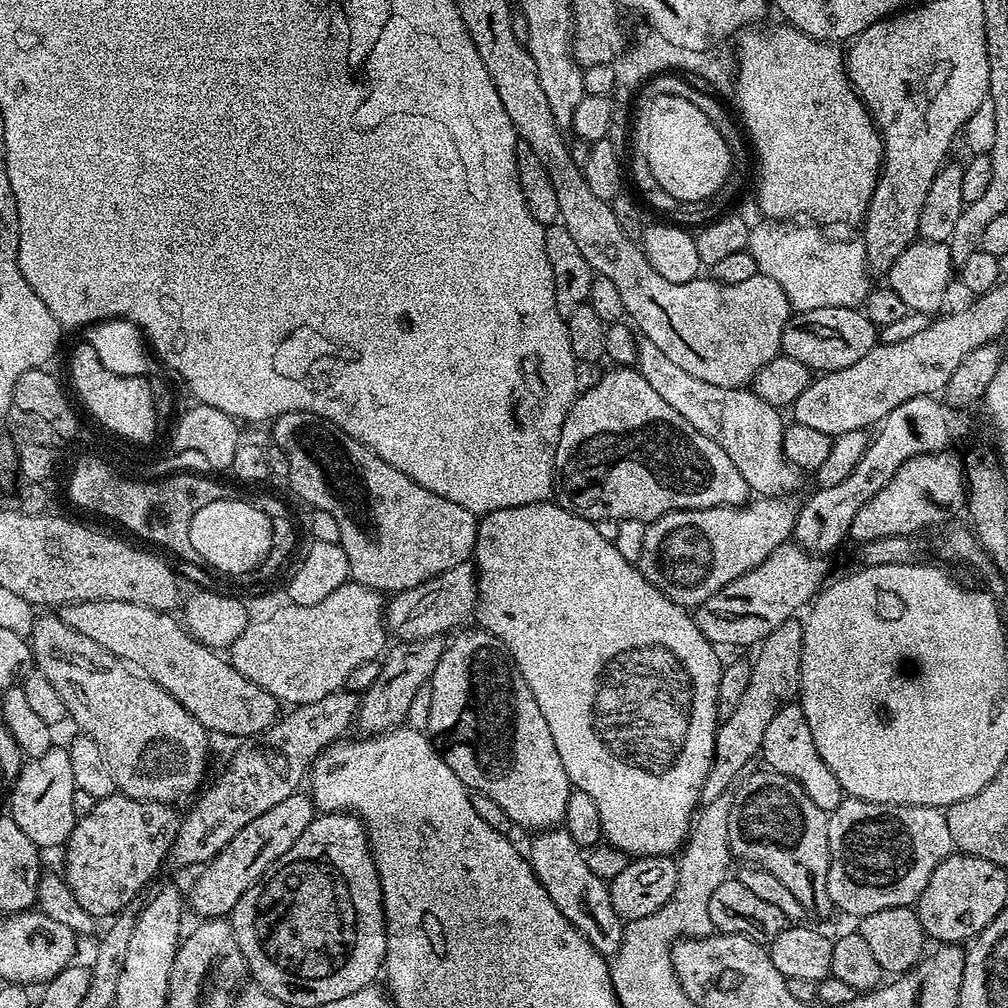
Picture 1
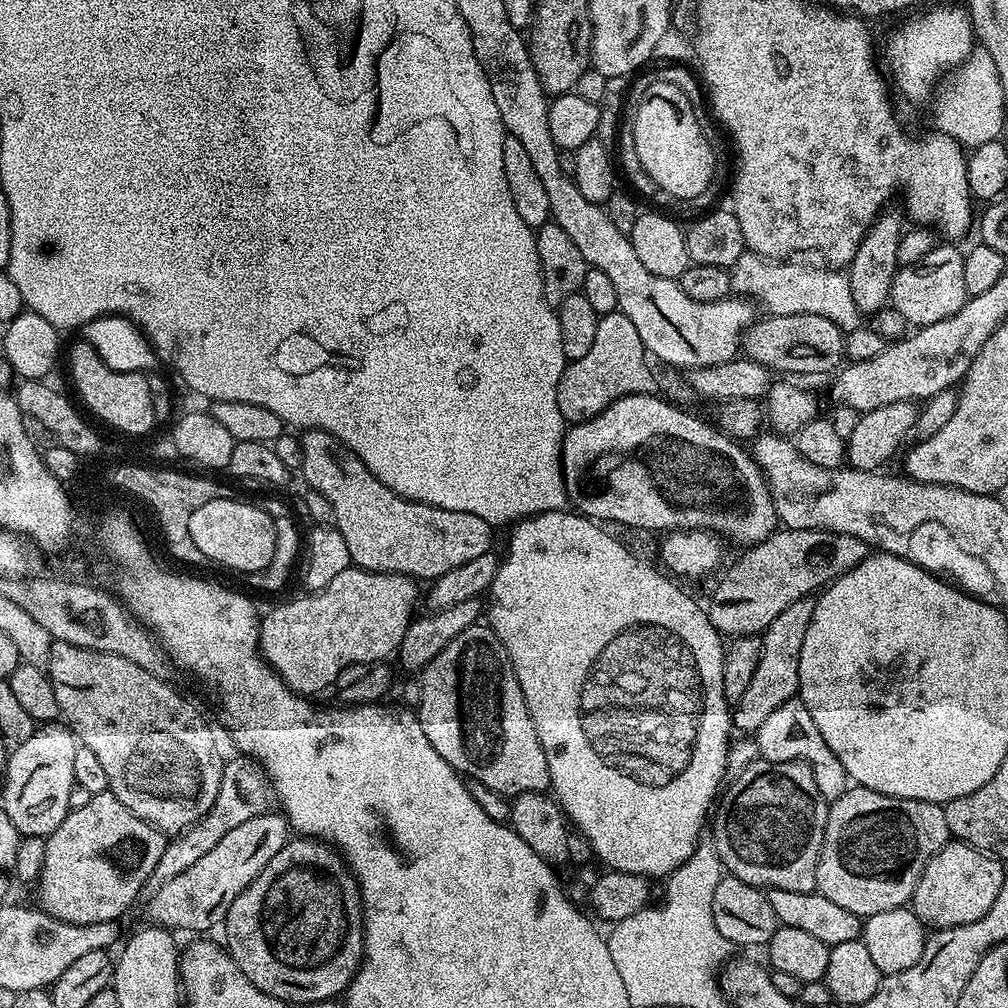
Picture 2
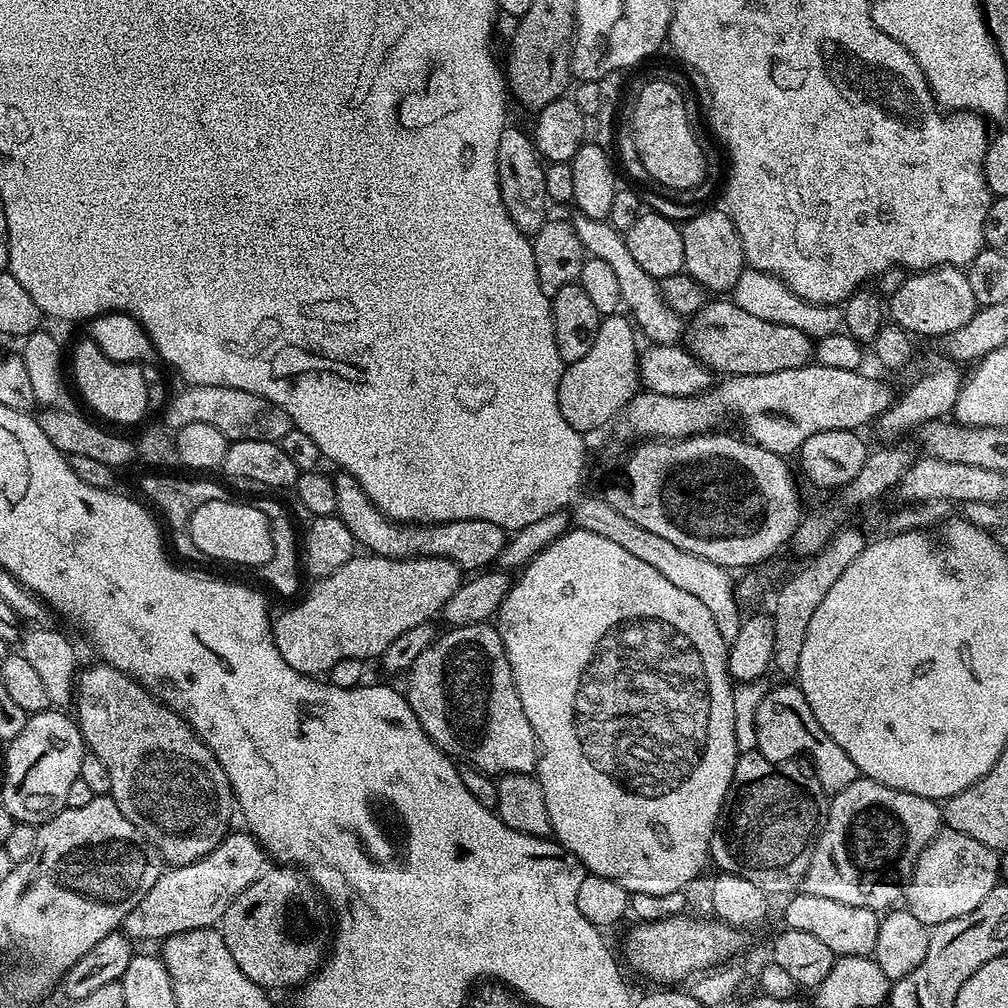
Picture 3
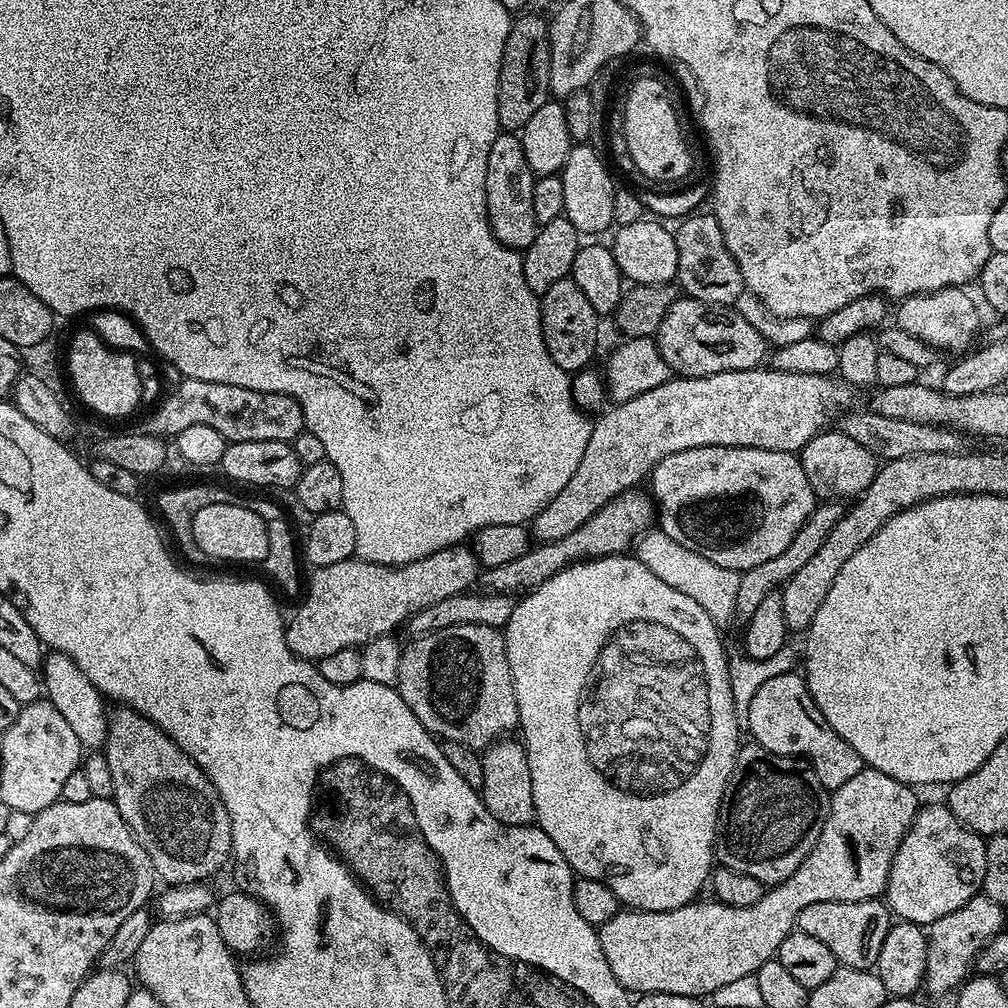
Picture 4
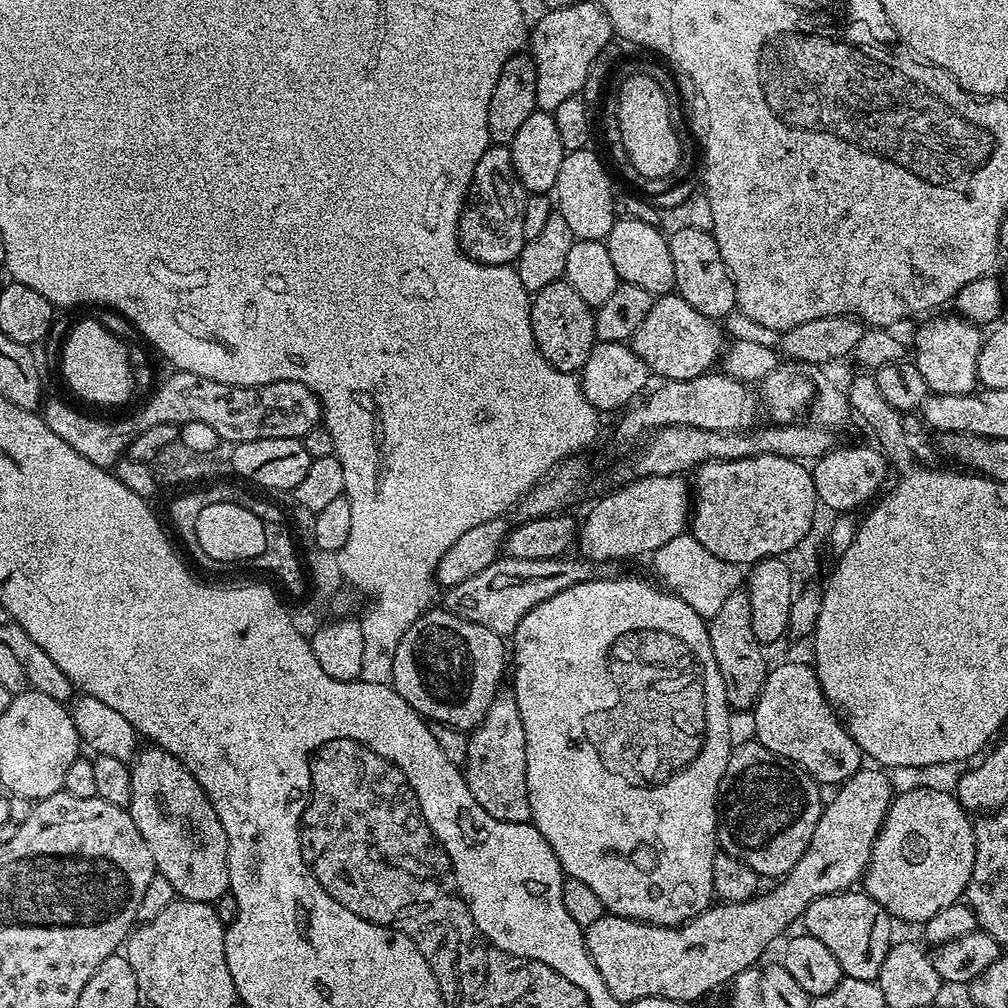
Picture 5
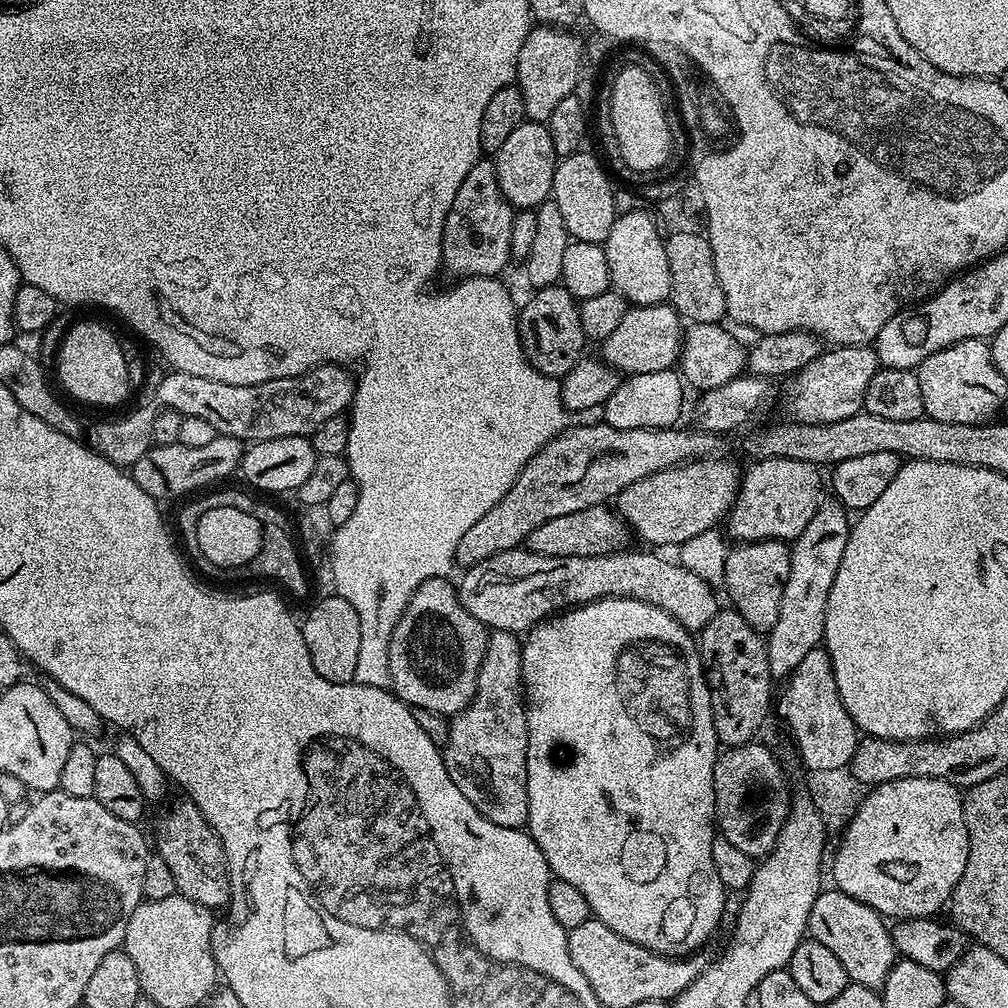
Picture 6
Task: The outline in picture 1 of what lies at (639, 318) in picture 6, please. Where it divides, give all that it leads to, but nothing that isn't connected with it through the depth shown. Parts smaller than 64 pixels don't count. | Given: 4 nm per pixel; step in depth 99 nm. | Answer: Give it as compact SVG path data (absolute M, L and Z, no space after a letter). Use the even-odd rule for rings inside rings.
M826 306L818 310L796 312L782 330L780 351L783 355L802 362L802 366L812 369L813 373L823 374L854 366L854 362L858 362L858 358L865 354L870 354L877 343L878 330L860 308Z

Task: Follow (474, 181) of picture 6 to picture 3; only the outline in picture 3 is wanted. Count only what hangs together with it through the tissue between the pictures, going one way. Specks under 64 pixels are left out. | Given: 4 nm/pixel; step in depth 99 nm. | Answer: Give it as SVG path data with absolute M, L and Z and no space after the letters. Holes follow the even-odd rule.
M506 126L502 138L498 138L498 182L502 190L502 202L518 230L534 234L550 219L550 201L546 194L545 161L536 148L536 141L520 128Z

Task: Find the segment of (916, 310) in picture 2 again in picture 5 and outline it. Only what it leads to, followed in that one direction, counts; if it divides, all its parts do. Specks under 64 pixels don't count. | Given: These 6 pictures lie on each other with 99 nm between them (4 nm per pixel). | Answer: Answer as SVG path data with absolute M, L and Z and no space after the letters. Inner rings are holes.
M936 314L928 318L933 320L925 319L923 321L925 324L916 332L915 366L922 374L922 378L926 378L929 393L945 396L975 392L980 378L978 358L982 343L981 329L959 315L940 315L944 314Z

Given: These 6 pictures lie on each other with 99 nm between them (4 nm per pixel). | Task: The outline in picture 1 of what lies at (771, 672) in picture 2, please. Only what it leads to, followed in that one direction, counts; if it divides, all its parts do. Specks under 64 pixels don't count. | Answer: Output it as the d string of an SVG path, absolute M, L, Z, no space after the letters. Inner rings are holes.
M796 618L782 622L778 630L760 641L755 649L756 660L751 661L750 686L746 686L734 714L730 714L730 718L720 720L716 729L714 758L710 762L710 770L702 786L701 805L714 802L714 798L718 798L722 790L732 788L733 784L745 775L749 767L747 764L760 756L762 737L766 734L766 726L770 726L770 718L774 718L774 714L785 704L799 697L803 645L804 625Z

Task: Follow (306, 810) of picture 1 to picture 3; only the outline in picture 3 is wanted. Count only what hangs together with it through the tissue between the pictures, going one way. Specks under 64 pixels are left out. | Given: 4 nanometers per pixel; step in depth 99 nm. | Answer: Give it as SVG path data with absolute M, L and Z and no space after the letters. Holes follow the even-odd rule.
M229 831L209 856L203 856L193 864L178 864L165 869L155 880L154 886L144 892L144 898L136 908L123 920L121 931L134 942L158 942L192 929L215 927L224 916L229 902L257 881L269 864L268 854L251 832Z

